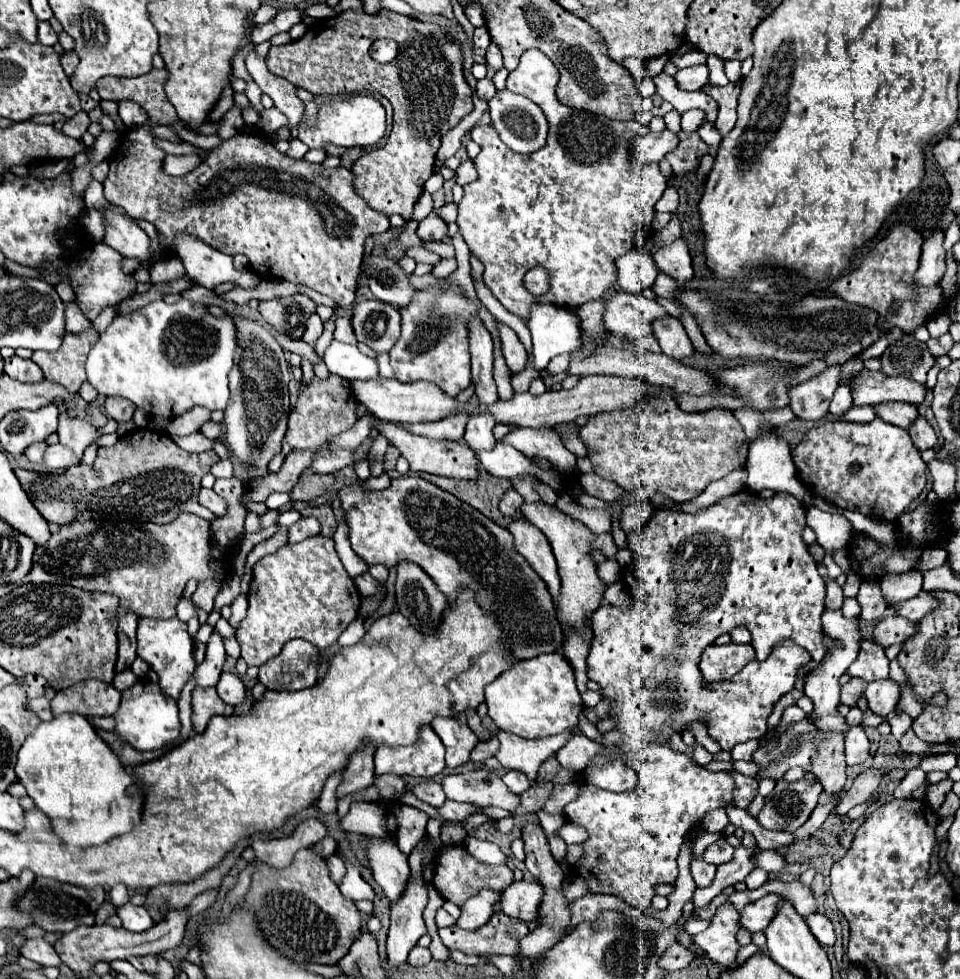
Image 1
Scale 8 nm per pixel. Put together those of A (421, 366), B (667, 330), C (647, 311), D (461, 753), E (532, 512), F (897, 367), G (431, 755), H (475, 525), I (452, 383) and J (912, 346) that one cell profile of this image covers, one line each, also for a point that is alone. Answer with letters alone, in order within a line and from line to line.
A I
B
C
D
E
F J
G
H

